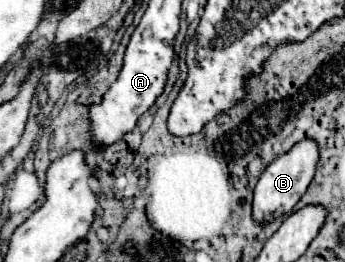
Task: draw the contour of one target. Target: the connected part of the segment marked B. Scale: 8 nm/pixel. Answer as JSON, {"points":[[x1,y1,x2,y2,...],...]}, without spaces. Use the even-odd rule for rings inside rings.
{"points":[[310,139,296,143,286,155,280,155,276,161,272,161,266,167,266,171,260,175,260,179,254,187,254,201,252,201,254,221,264,225,286,213,292,213,294,205,300,201,300,197,304,195,304,191,308,189,308,185,314,177,316,163,318,163,318,145]]}

